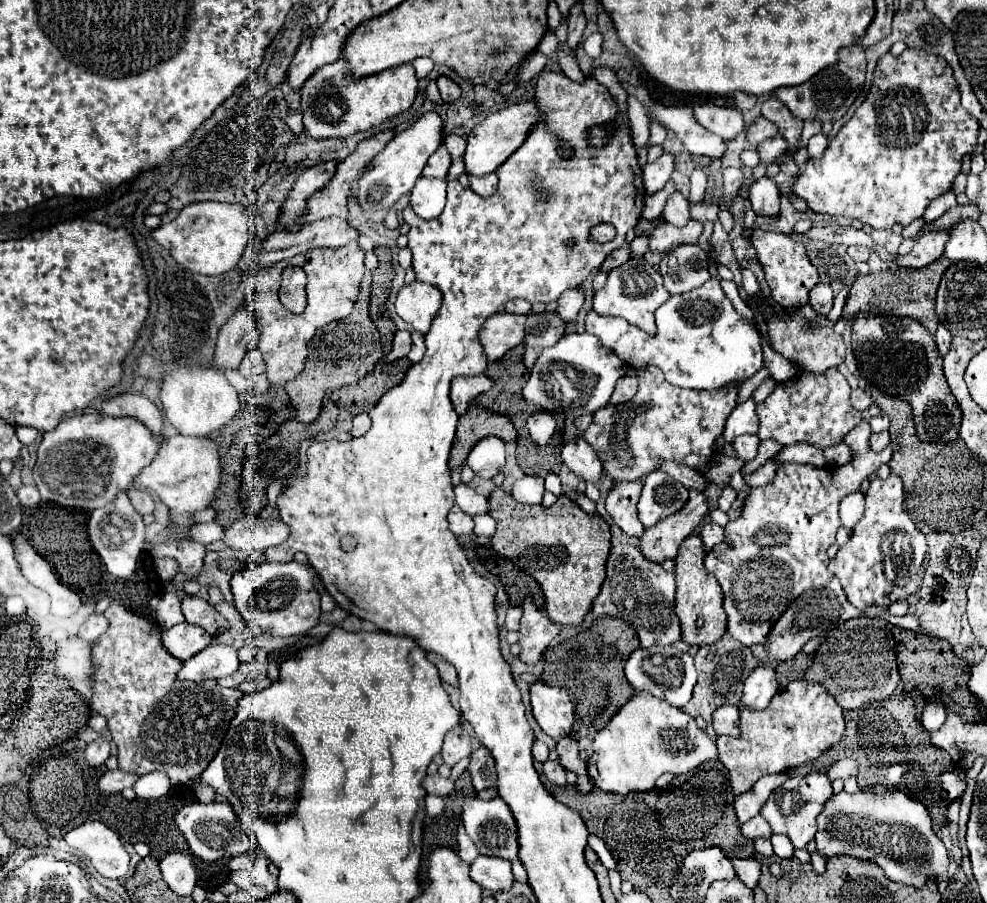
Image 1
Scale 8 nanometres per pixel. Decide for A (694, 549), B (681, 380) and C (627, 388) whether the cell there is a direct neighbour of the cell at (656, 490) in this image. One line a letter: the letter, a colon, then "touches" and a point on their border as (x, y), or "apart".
A: apart
B: apart
C: apart

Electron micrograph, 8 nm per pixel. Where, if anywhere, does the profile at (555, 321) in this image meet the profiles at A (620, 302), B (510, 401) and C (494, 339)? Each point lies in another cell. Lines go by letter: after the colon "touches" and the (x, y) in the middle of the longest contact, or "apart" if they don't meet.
A: apart
B: touches (522, 359)
C: touches (524, 329)

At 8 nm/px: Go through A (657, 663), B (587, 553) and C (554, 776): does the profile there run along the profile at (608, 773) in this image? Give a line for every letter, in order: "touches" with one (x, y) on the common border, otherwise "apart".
A: touches (659, 698)
B: apart
C: apart

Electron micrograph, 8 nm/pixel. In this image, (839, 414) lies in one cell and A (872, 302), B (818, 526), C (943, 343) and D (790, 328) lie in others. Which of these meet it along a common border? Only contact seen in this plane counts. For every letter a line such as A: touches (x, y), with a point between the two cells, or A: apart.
A: apart
B: touches (851, 430)
C: apart
D: touches (818, 372)

